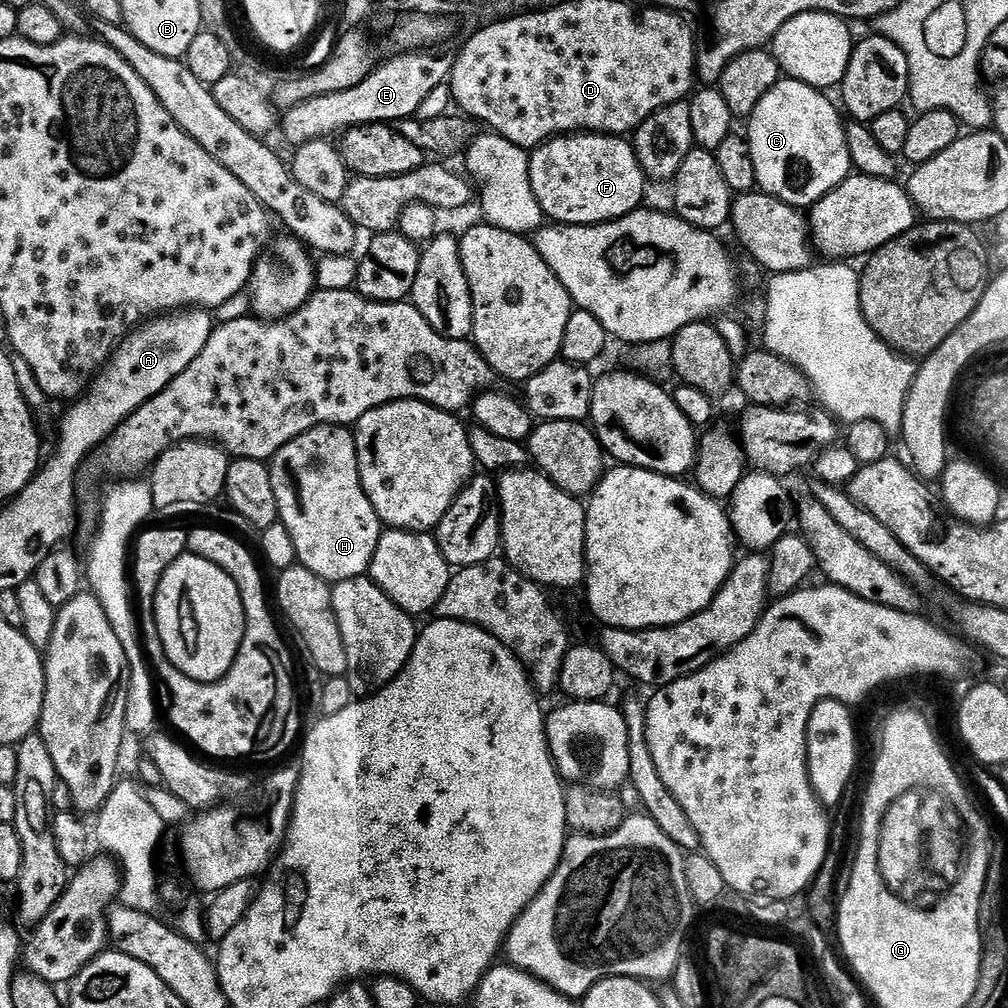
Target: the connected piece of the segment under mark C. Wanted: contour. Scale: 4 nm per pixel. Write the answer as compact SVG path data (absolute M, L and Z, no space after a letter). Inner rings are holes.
M782 78L758 102L754 114L747 117L746 139L754 158L754 174L759 191L778 198L801 210L811 209L826 194L830 194L843 180L848 179L854 165L848 149L845 121L840 121L836 108L827 100L825 93L797 80Z

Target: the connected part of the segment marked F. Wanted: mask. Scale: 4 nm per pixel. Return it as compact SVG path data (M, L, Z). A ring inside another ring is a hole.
M565 134L555 137L546 144L541 144L539 148L531 153L528 165L530 166L530 182L534 194L538 198L538 202L542 206L545 217L549 221L557 224L605 224L607 220L617 220L626 214L635 212L637 208L645 203L644 200L644 184L646 185L646 177L640 168L640 163L636 157L636 149L631 143L628 144L627 139L621 138L616 134Z

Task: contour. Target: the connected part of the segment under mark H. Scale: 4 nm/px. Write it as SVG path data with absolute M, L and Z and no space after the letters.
M322 424L312 428L306 434L286 442L286 446L282 446L282 450L272 457L270 467L274 498L278 498L279 523L284 524L286 530L290 530L290 538L294 538L297 561L333 586L364 576L371 569L374 550L378 550L382 525L360 481L353 429L338 424Z

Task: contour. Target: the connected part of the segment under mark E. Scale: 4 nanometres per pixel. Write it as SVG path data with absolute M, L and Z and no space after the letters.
M398 54L394 60L377 63L371 74L362 78L358 86L350 90L338 90L334 94L326 94L318 98L310 98L298 106L287 109L282 116L282 128L284 124L284 136L292 143L292 146L309 144L312 140L323 140L331 137L331 132L335 134L343 133L349 128L356 128L360 124L387 124L401 120L411 120L416 115L418 106L422 106L422 101L438 90L449 79L452 72L453 61L444 56L432 56L436 54Z

